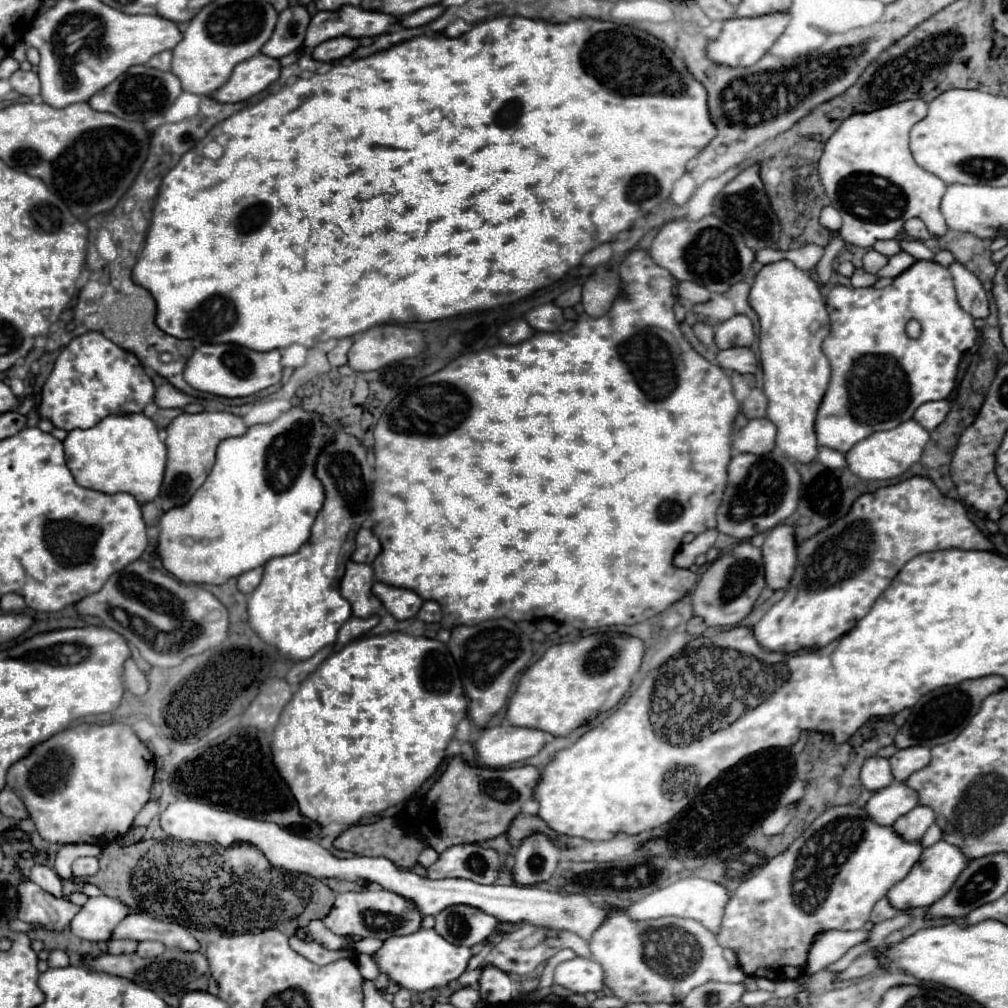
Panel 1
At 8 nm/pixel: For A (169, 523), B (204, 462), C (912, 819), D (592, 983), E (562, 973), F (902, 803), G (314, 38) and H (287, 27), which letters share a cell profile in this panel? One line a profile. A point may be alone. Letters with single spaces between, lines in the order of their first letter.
A
B
C
D E
F
G
H

